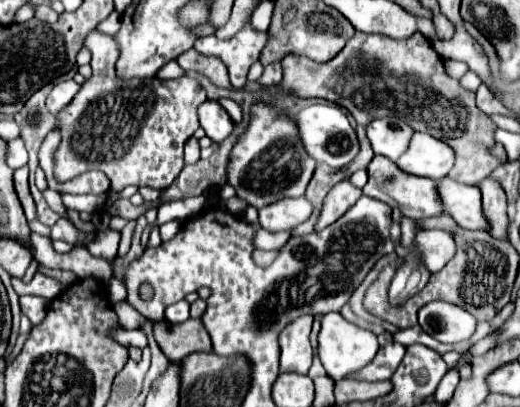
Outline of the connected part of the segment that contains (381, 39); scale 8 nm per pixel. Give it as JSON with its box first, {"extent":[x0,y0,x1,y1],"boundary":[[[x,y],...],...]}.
{"extent":[281,31,501,236],"boundary":[[[357,31],[339,51],[339,55],[327,63],[315,63],[303,55],[285,55],[281,63],[281,87],[297,97],[321,97],[345,107],[357,121],[360,143],[358,155],[346,169],[335,171],[327,165],[317,165],[313,179],[305,191],[305,197],[313,203],[315,211],[307,221],[292,230],[292,236],[313,232],[323,207],[323,199],[333,189],[333,185],[347,179],[355,171],[367,168],[374,152],[365,135],[365,127],[371,123],[371,119],[389,115],[389,107],[395,107],[395,115],[409,117],[409,123],[415,125],[417,131],[429,131],[439,139],[461,139],[453,141],[455,145],[461,145],[461,157],[457,157],[453,169],[449,171],[449,179],[465,185],[477,185],[501,165],[501,159],[491,153],[495,145],[493,121],[475,107],[475,93],[461,89],[459,81],[451,79],[445,73],[441,57],[431,49],[431,43],[421,33],[415,33],[407,39],[391,39],[385,35],[367,35]]]}

